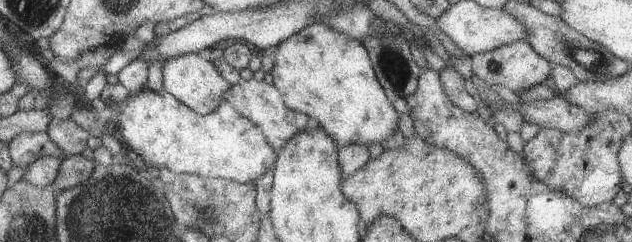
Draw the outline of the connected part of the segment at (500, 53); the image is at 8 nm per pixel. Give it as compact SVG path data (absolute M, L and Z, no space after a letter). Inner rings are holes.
M523 40L472 56L473 73L479 80L483 80L487 87L503 86L514 93L549 82L552 65Z

